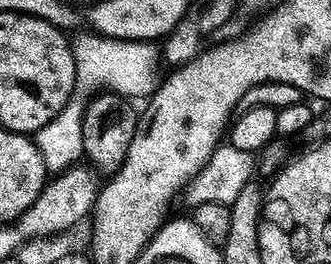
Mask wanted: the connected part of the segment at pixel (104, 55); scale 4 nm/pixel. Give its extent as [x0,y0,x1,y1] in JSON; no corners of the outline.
[33,33,161,173]

